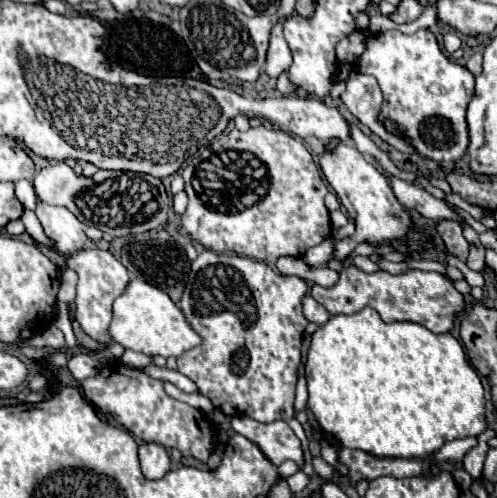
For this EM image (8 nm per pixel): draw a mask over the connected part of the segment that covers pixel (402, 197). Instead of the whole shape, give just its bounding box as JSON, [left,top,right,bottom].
[390,178,464,224]

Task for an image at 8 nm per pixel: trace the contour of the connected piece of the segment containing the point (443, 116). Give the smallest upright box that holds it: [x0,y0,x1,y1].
[354,28,474,162]

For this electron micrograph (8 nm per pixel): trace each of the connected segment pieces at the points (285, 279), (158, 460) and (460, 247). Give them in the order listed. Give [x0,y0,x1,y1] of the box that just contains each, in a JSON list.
[[178,250,308,422],[138,442,170,480],[436,222,470,262]]

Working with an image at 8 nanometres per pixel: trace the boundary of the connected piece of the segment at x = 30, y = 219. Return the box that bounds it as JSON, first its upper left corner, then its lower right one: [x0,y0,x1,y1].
[22,210,54,248]

